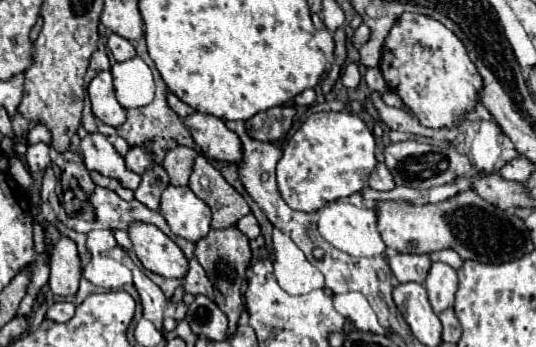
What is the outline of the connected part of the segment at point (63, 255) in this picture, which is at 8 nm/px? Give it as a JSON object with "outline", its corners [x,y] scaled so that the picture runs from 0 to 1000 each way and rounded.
{"outline":[[[112,686],[93,738],[93,836],[108,853],[131,853],[146,836],[146,813],[153,801],[149,744],[142,726],[142,703],[131,686]]]}

